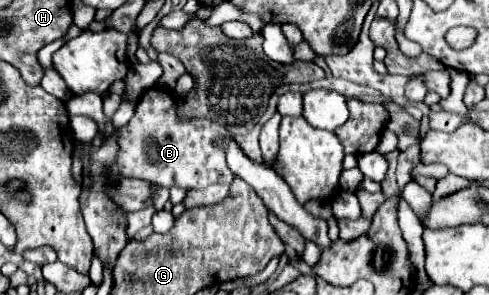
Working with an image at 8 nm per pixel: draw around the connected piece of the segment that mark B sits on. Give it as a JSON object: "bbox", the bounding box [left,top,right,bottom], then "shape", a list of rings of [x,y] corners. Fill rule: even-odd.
{"bbox":[118,90,234,190],"shape":[[[146,90],[140,96],[132,120],[118,134],[118,170],[130,178],[142,178],[160,186],[178,186],[184,190],[202,190],[210,184],[230,184],[234,174],[228,170],[222,150],[212,146],[212,138],[222,128],[206,118],[180,120],[174,94],[168,90]]]}

